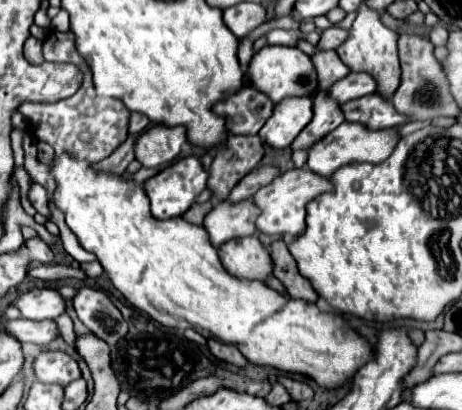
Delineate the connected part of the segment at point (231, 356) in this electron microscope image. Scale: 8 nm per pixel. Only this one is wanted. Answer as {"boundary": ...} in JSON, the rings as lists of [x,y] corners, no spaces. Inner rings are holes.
{"boundary":[[[208,337],[208,347],[212,351],[212,355],[216,359],[222,359],[222,361],[228,361],[228,363],[234,363],[238,367],[244,367],[248,361],[244,359],[244,355],[234,347],[234,345],[226,345],[214,337]]]}

